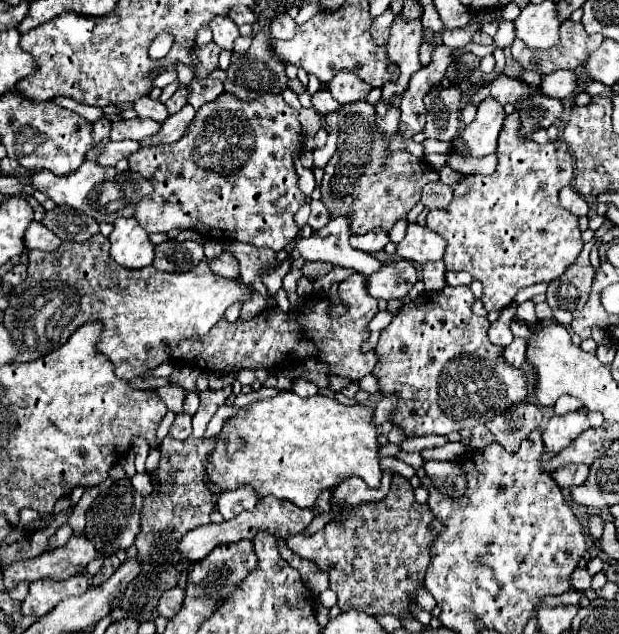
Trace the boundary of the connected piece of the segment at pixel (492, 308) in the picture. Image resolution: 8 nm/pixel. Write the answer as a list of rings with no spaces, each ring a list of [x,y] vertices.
[[[515,110],[505,118],[499,134],[497,158],[499,162],[491,176],[459,174],[459,180],[453,186],[451,204],[443,210],[429,210],[427,214],[427,226],[447,240],[447,250],[443,256],[445,268],[455,272],[465,270],[483,282],[483,304],[487,312],[501,312],[513,302],[521,288],[559,278],[565,268],[577,260],[579,250],[583,248],[577,216],[565,210],[559,202],[559,190],[569,186],[573,180],[573,158],[567,144],[557,140],[539,146],[527,138],[519,138],[519,112]]]

